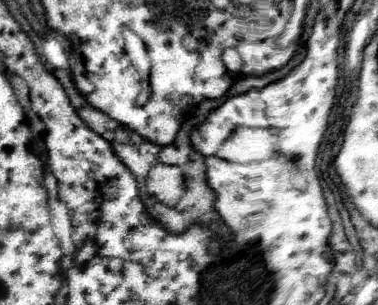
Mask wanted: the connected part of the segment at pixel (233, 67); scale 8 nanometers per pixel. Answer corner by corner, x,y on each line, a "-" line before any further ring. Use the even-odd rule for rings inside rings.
228,49
228,51
224,51
222,59
224,59
224,65
228,67
228,71
232,71
232,75
238,75
238,73
240,73
240,67
242,67
242,59
238,57
236,49

